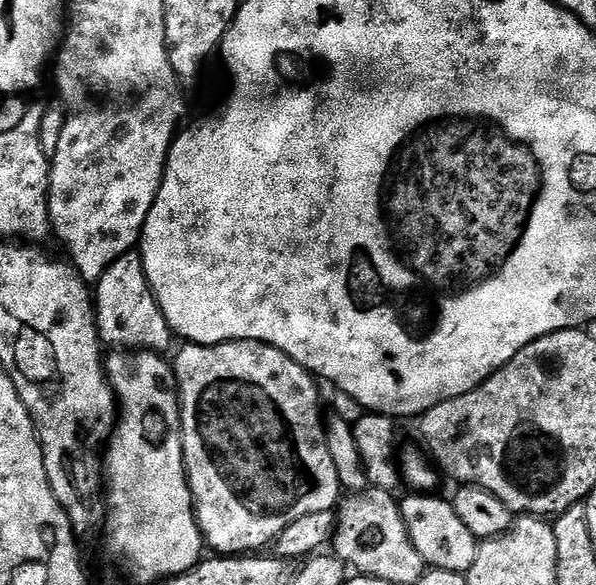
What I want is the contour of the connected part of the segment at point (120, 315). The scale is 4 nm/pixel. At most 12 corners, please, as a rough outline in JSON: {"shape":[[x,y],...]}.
{"shape":[[140,251],[95,281],[97,334],[165,354],[175,334]]}

